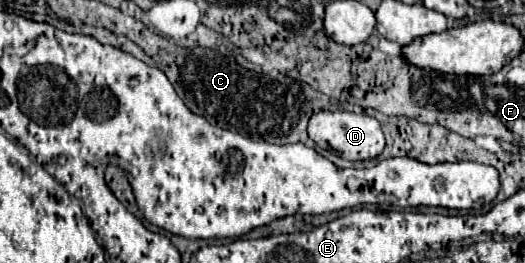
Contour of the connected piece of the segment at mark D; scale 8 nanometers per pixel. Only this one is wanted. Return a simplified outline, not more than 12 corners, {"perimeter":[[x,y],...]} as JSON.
{"perimeter":[[321,110],[309,138],[345,160],[371,160],[385,148],[367,114]]}

